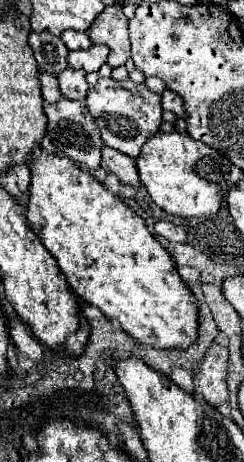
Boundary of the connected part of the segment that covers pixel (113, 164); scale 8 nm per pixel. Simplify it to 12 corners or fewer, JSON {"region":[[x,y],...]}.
{"region":[[103,148],[103,168],[121,184],[139,186],[135,160]]}

